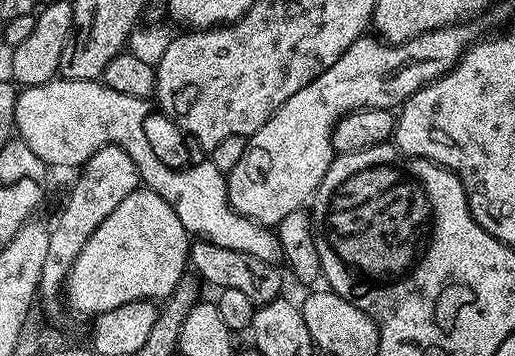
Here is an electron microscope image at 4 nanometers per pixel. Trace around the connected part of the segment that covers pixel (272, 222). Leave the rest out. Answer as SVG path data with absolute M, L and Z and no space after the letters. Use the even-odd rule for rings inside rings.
M465 20L459 24L442 26L438 30L427 30L422 36L411 38L405 42L389 44L376 36L365 36L354 40L326 72L322 72L306 88L298 88L262 128L258 128L248 138L248 150L244 153L244 161L234 164L228 173L228 202L239 214L250 220L259 222L265 228L275 228L279 222L286 220L290 212L301 209L311 199L320 186L322 176L330 168L334 151L332 149L332 133L342 116L353 110L387 110L399 107L414 92L418 92L435 78L449 74L456 66L456 61L466 53L468 47L477 41L481 33L479 21Z

